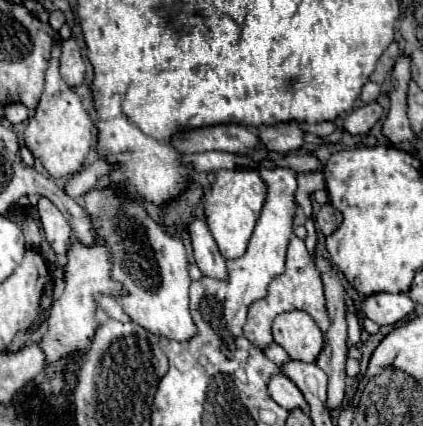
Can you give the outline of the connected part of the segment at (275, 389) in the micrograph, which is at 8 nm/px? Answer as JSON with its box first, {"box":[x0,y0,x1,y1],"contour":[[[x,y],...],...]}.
{"box":[269,374,307,410],"contour":[[[285,374],[273,376],[273,380],[269,382],[269,394],[285,410],[293,410],[293,408],[307,410],[307,400],[303,398],[301,390]]]}

